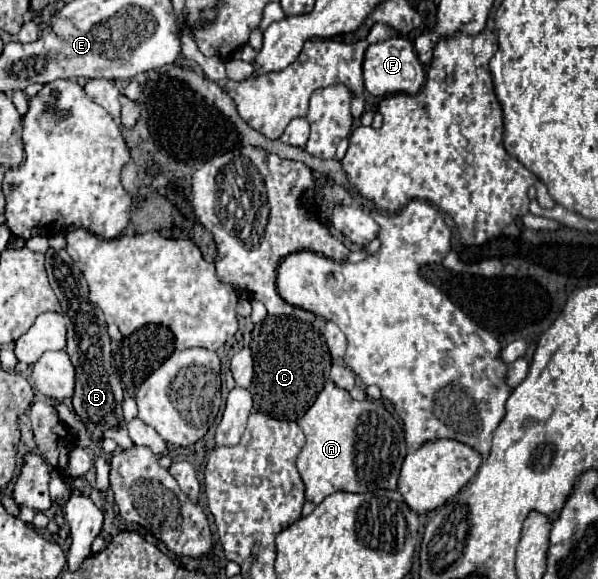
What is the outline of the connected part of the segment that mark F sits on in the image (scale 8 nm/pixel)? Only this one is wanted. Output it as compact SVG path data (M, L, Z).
M393 36L383 42L375 42L367 48L363 58L363 80L371 96L383 98L389 94L415 94L425 82L425 66L419 62L413 44L403 36Z

